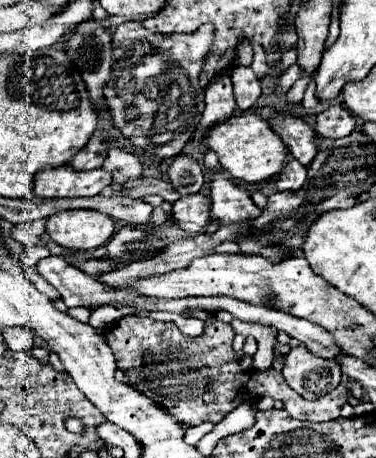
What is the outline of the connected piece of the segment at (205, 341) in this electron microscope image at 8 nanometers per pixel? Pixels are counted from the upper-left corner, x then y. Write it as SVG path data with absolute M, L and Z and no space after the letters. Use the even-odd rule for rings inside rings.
M131 314L131 316L123 316L113 328L109 328L105 340L115 354L117 368L125 372L127 382L133 384L135 390L155 400L155 404L175 414L177 420L185 426L199 426L203 422L211 422L213 414L225 418L231 410L241 406L241 400L257 398L257 396L259 398L269 396L273 400L281 400L285 404L285 410L299 420L323 422L341 416L341 408L349 400L349 390L343 384L339 384L333 392L317 400L305 400L291 390L283 380L283 374L273 368L265 372L259 370L245 372L239 366L239 360L235 360L235 352L231 348L233 336L235 336L233 328L221 320L205 322L203 334L191 338L185 336L173 322L155 322L151 318ZM187 372L193 372L193 376L185 376ZM173 376L183 376L181 384L175 382L175 384L153 386ZM141 384L149 384L149 386L141 386Z

